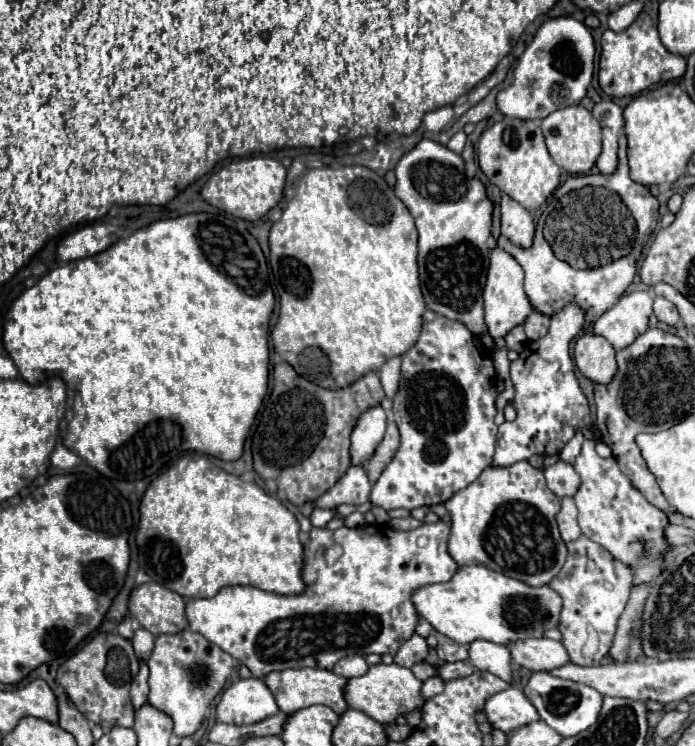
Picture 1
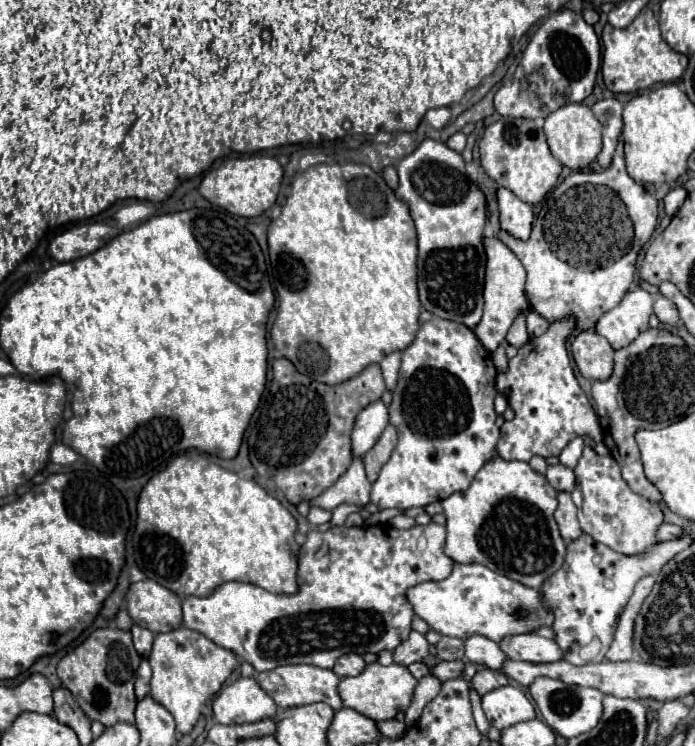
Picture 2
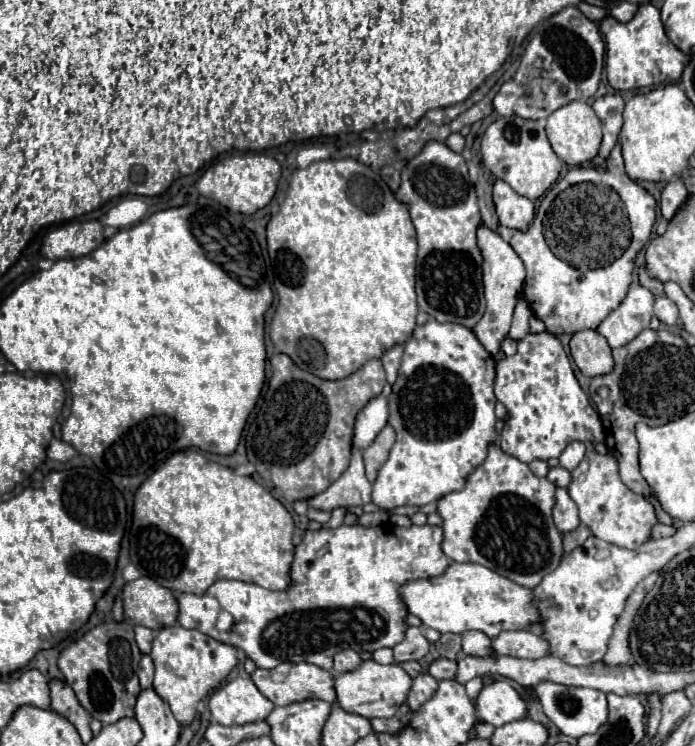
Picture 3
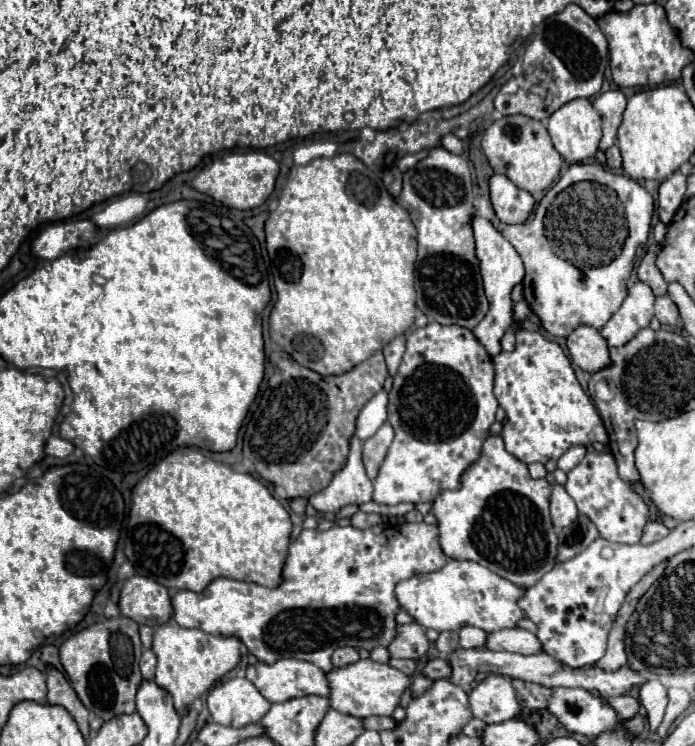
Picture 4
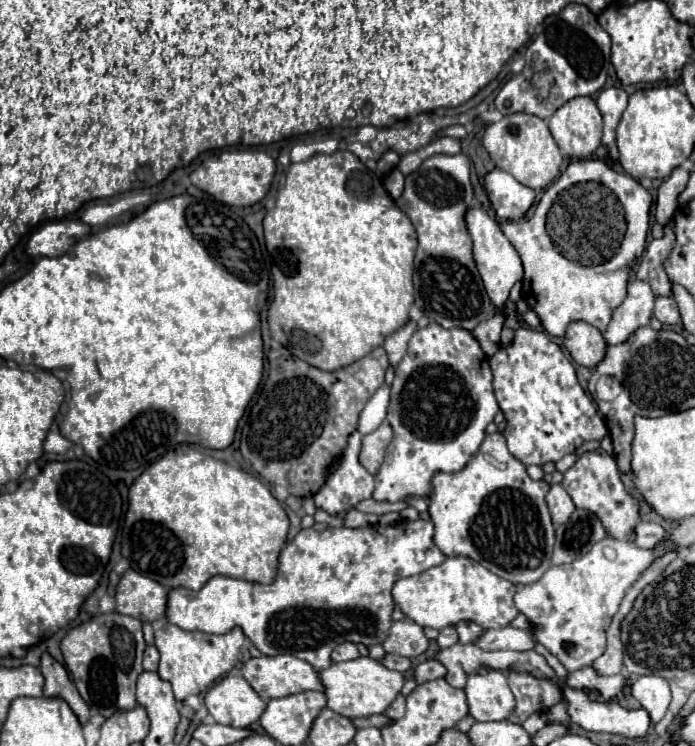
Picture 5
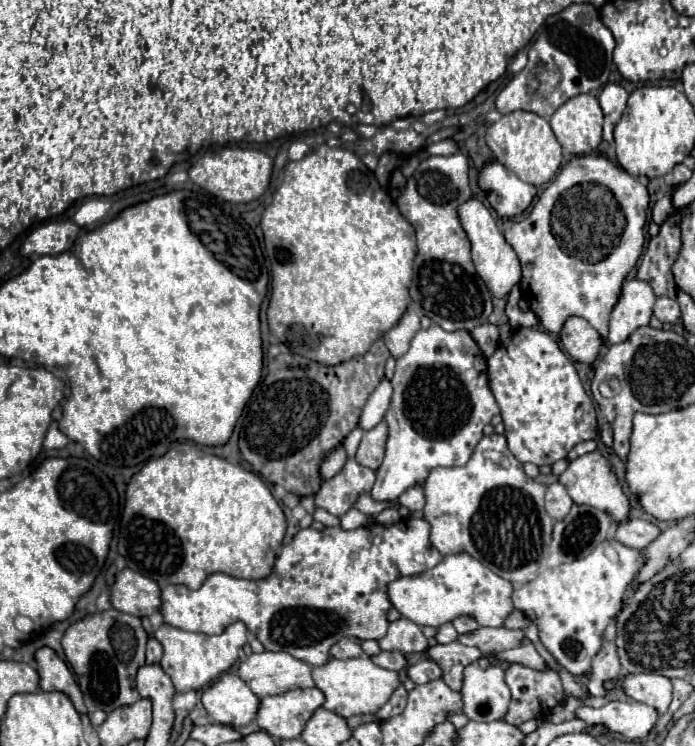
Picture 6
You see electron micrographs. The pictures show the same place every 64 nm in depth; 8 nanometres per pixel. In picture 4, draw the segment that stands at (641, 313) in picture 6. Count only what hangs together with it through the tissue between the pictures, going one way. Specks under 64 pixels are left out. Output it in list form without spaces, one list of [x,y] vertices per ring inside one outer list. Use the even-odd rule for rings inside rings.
[[[634,282],[618,312],[600,330],[608,346],[626,344],[640,328],[646,328],[654,316],[654,294],[644,282]]]

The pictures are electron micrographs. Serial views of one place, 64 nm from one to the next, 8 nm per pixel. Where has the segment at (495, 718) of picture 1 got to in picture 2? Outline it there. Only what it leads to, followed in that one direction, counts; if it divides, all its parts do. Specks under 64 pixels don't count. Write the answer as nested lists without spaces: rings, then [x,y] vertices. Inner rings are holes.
[[[510,684],[486,692],[482,696],[482,708],[488,722],[498,730],[534,718],[534,706],[530,700],[520,688]]]

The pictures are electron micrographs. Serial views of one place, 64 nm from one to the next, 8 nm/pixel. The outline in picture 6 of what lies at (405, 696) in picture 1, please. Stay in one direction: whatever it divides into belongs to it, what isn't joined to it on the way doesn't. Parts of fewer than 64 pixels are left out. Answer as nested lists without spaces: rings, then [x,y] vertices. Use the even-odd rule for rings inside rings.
[[[358,656],[348,660],[328,658],[326,664],[312,666],[312,678],[316,688],[320,688],[326,696],[324,708],[342,718],[350,718],[354,714],[374,714],[384,702],[388,702],[390,694],[400,684],[398,672],[376,666],[368,656]]]

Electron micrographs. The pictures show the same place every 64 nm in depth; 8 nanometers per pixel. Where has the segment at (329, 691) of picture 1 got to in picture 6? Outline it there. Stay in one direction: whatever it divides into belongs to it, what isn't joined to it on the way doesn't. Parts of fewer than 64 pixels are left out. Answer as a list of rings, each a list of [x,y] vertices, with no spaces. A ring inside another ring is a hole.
[[[288,652],[250,654],[238,668],[238,676],[256,692],[256,696],[272,696],[292,688],[314,686],[310,666]]]

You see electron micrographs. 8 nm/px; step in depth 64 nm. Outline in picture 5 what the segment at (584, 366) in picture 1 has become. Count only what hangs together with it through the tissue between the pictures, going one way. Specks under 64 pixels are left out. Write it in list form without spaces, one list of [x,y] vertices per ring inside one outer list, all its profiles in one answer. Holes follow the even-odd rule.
[[[574,320],[568,326],[564,334],[564,346],[576,364],[588,368],[594,368],[604,358],[606,352],[604,336],[594,326],[582,320]]]

